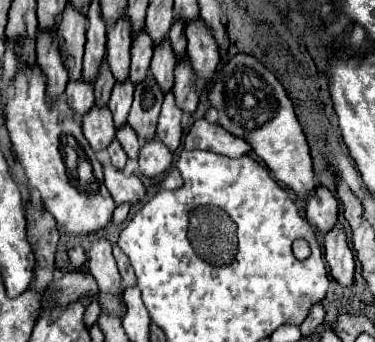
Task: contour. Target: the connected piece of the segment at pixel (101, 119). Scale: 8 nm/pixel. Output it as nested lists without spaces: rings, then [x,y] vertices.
[[[99,105],[91,107],[91,113],[83,117],[83,133],[93,147],[93,151],[105,149],[115,137],[115,123],[111,121],[109,109],[99,109]]]

